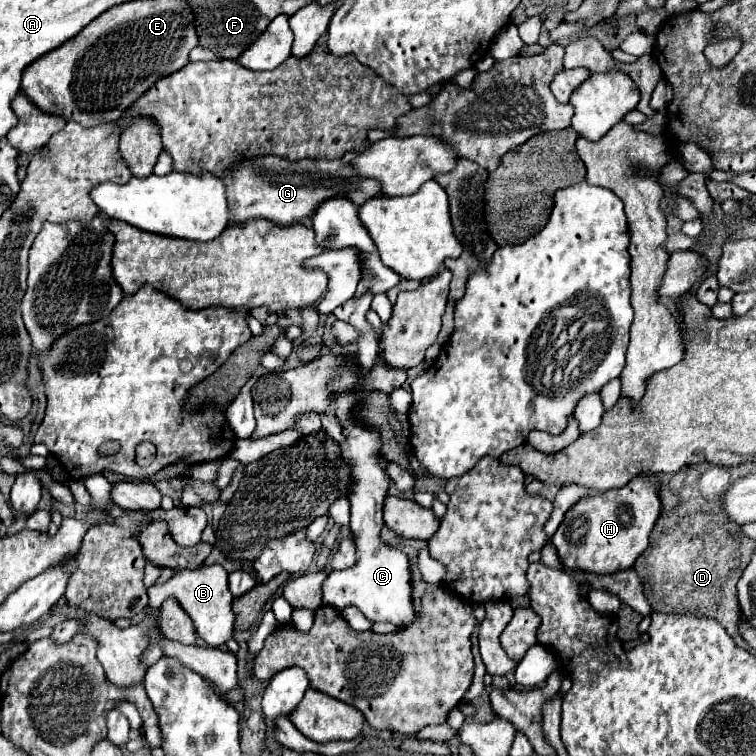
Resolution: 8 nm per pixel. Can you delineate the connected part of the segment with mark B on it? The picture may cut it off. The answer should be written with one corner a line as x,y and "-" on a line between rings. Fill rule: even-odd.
201,565
197,569
181,569
161,587
167,587
169,597
175,597
179,601
185,613
193,619
197,635
205,639
211,647
219,647
231,639
235,625
235,613
231,609
233,595
227,585
227,571
221,565

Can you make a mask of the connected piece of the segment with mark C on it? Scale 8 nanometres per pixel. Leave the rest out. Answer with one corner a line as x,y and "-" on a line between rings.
353,369
341,371
337,377
327,381
327,389
335,401
335,417
339,419
341,431
345,441
339,443
343,461
351,467
351,489
349,489
349,503
351,503
351,531
357,541
357,565
331,571
323,581
323,605
335,607
343,611
345,607
357,607
367,619
371,621
389,621
397,627
407,625
415,619
415,609
411,603
411,575
409,575
409,559
403,551
387,547
379,531
383,527
383,503
389,495
389,475
383,467
381,459
381,439
379,431
373,427
363,425
355,415
355,407
361,403
359,399
359,375

